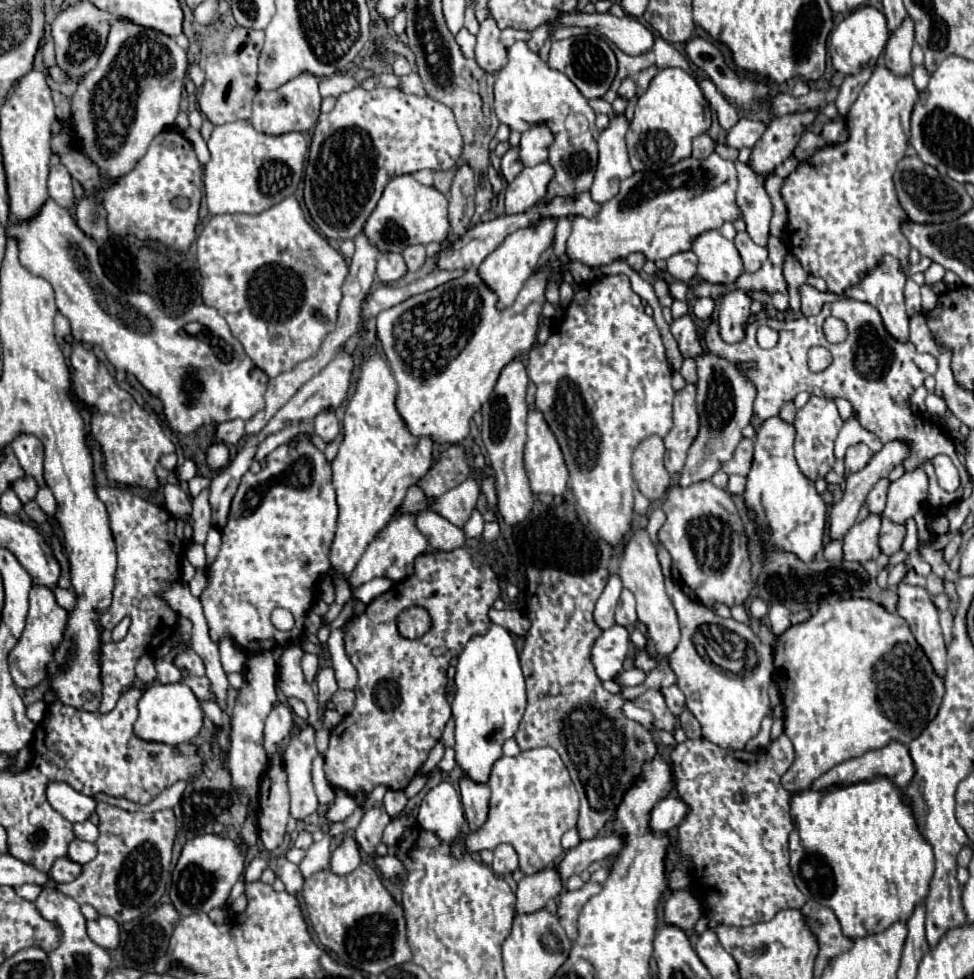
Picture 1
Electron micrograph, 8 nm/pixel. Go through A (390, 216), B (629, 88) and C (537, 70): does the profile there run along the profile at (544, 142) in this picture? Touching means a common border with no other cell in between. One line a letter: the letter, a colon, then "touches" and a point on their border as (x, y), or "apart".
A: apart
B: apart
C: touches (550, 133)

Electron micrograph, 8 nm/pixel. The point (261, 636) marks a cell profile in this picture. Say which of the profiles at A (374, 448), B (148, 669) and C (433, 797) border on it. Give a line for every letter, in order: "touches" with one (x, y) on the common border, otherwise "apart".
A: touches (337, 515)
B: apart
C: apart

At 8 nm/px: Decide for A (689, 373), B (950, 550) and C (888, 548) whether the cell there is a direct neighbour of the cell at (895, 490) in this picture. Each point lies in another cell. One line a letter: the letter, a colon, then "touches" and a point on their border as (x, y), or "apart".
A: apart
B: apart
C: touches (892, 522)

